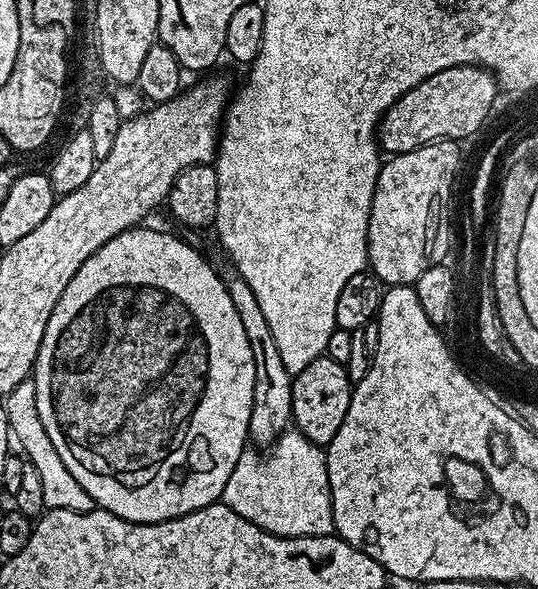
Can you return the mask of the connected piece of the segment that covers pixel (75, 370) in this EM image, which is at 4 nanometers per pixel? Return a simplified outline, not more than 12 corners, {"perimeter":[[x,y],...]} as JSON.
{"perimeter":[[128,229],[31,376],[94,506],[221,501],[255,359],[207,257]]}

